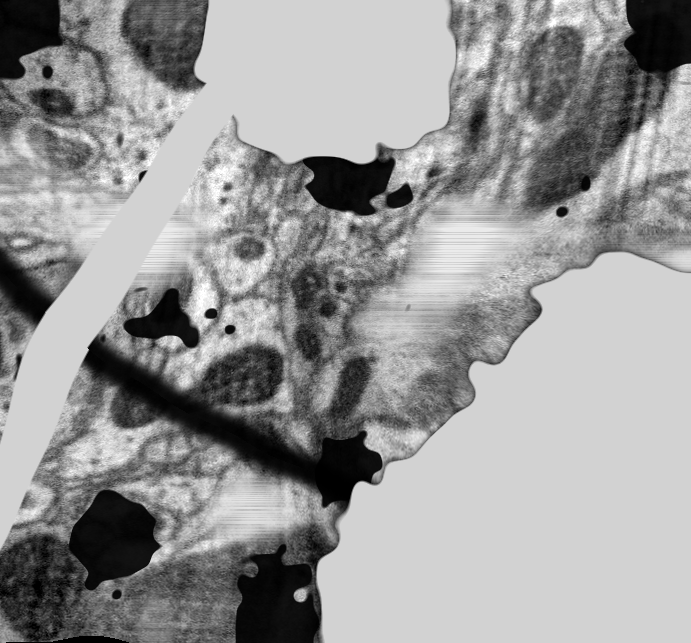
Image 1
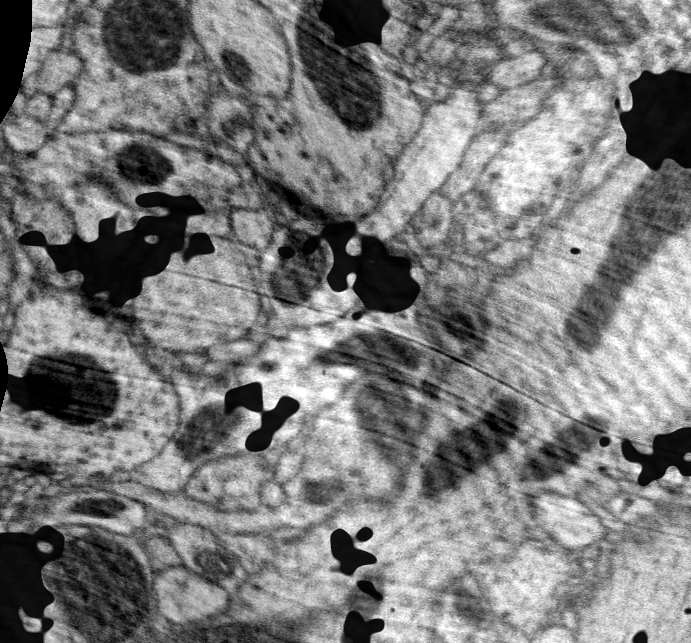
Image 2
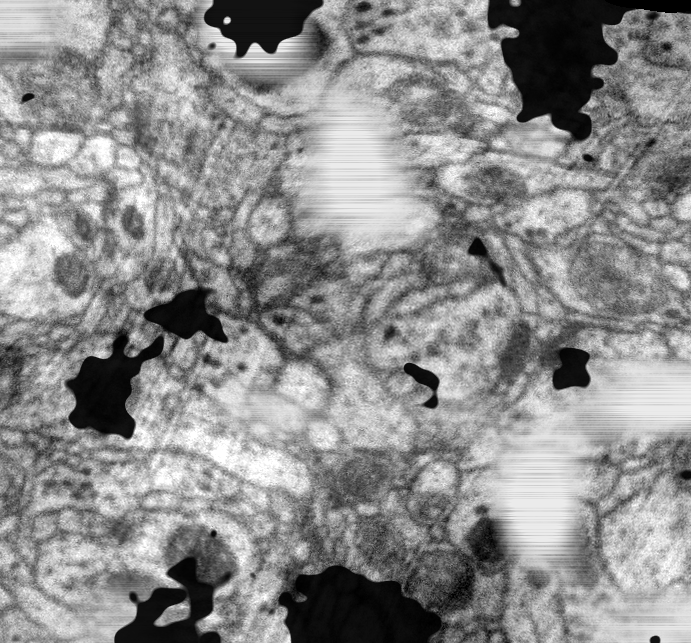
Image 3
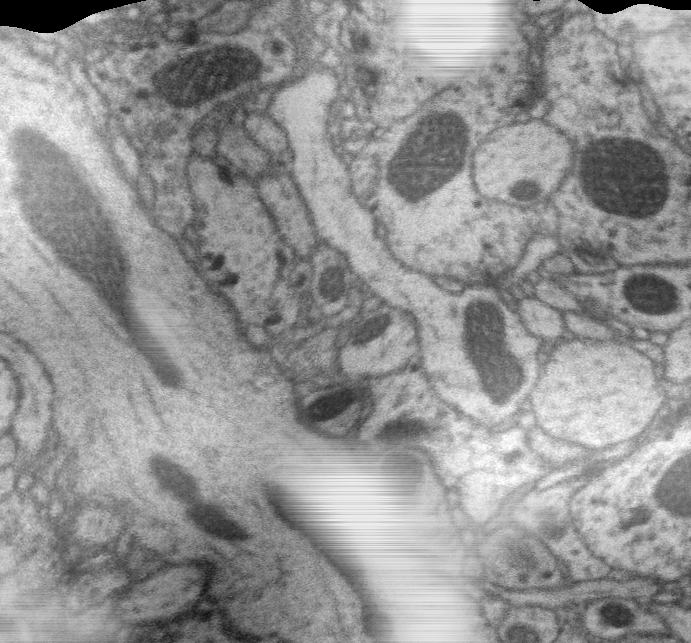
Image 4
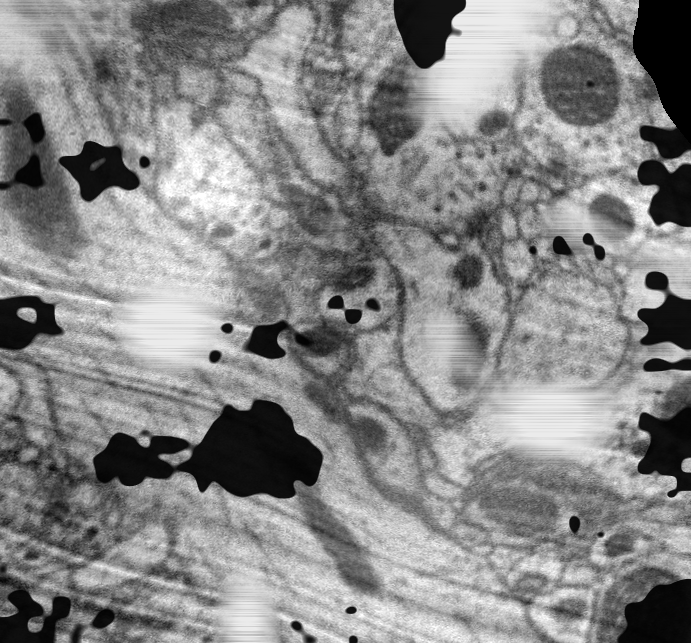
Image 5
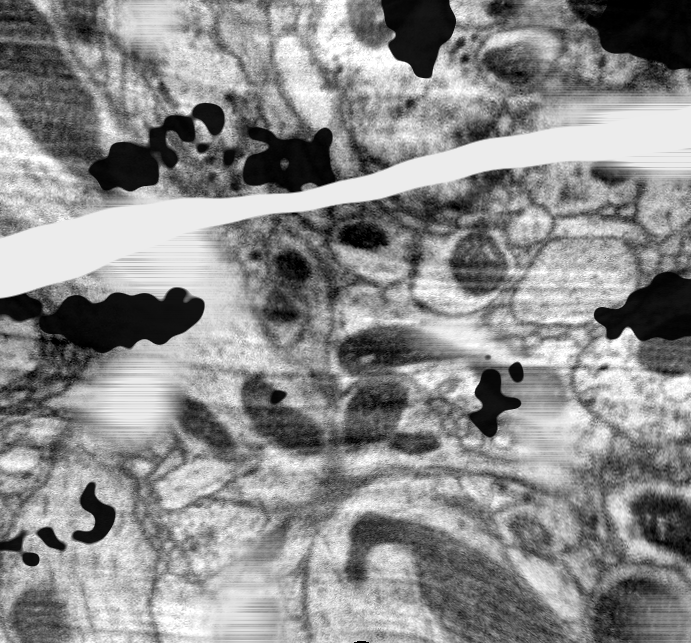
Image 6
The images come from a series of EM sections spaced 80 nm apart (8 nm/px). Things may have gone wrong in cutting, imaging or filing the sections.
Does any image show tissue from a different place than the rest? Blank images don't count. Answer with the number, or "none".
3

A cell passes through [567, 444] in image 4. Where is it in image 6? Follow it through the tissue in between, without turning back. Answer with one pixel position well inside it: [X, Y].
[500, 320]

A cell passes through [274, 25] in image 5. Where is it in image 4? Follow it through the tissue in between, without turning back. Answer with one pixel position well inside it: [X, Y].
[477, 350]

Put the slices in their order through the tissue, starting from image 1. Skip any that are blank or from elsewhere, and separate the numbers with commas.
1, 6, 2, 4, 5

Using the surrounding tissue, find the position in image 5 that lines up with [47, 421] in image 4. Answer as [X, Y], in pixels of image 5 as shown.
[50, 406]

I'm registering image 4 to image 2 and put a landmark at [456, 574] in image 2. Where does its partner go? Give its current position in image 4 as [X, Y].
[301, 628]

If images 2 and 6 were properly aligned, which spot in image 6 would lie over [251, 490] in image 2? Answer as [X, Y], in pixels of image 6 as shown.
[484, 442]

